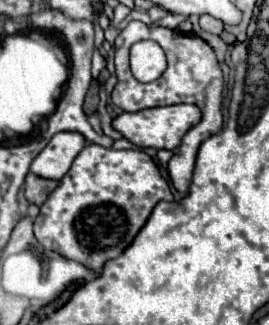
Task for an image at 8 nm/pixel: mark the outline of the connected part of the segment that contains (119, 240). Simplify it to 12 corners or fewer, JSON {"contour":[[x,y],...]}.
{"contour":[[88,143],[34,221],[96,273],[172,191],[140,149]]}

